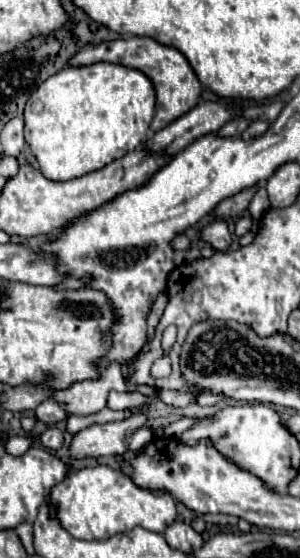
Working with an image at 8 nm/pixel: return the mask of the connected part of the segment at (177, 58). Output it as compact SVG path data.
M133 36L133 38L127 38L127 40L121 38L121 40L113 40L113 42L87 44L87 46L81 46L67 64L69 66L89 66L89 64L95 64L95 62L111 62L111 64L135 68L135 70L143 72L153 82L153 88L157 92L157 108L155 108L155 116L153 116L153 122L151 122L153 132L161 130L169 122L187 114L199 102L201 84L199 84L193 68L189 66L187 58L179 50L163 46L153 38Z

